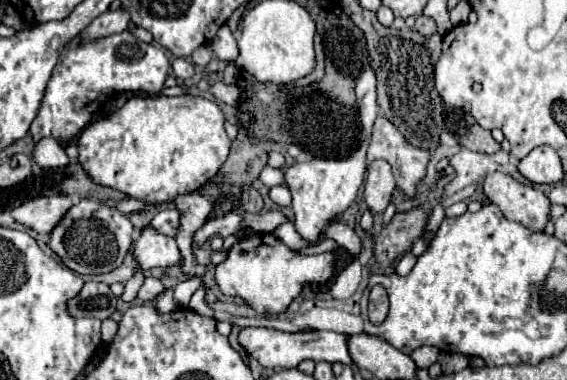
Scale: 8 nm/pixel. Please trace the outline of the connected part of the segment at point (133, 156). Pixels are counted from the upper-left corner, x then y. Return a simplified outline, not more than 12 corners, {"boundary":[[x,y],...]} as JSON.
{"boundary":[[202,95],[134,97],[78,137],[94,183],[168,203],[226,161]]}

